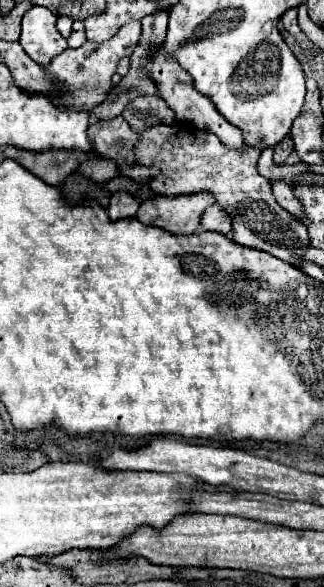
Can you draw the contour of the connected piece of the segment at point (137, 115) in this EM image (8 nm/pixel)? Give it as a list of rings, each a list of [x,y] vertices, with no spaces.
[[[145,95],[145,97],[133,99],[125,107],[123,119],[129,123],[129,127],[135,133],[147,131],[155,125],[173,125],[175,123],[173,111],[169,111],[169,105],[159,95],[151,95],[151,97]]]

